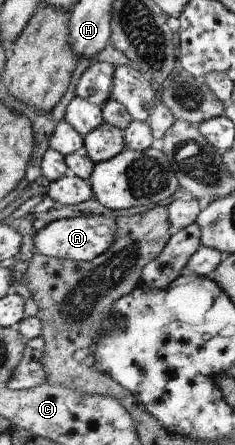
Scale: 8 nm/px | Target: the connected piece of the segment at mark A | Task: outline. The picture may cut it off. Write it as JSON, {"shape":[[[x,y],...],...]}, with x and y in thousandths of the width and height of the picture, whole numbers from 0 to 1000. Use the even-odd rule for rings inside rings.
{"shape":[[[323,483],[311,490],[264,490],[153,519],[136,551],[153,571],[230,582],[285,582],[319,589],[370,589],[443,569],[485,537],[494,503],[468,488],[434,483]]]}

